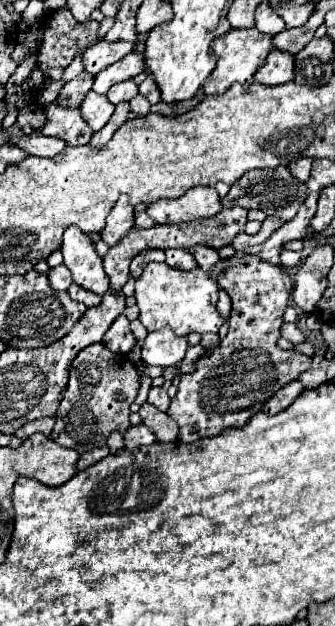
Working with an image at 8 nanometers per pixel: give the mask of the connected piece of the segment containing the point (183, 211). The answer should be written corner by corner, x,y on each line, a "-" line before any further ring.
196,186
194,190
188,190
182,198
170,202
152,202
148,206
148,216
154,218
156,224
184,224
202,218
212,218
220,210
222,204
216,188

